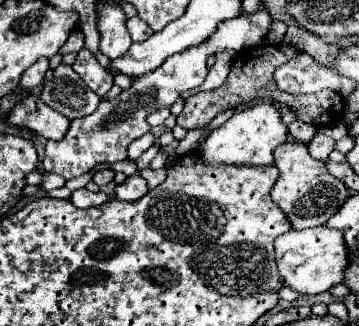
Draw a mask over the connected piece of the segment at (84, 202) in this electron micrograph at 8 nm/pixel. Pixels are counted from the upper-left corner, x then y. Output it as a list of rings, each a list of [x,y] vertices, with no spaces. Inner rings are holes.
[[[82,187],[82,189],[76,189],[76,191],[70,195],[70,201],[72,201],[76,207],[80,207],[80,209],[90,209],[90,207],[98,207],[98,205],[106,203],[106,201],[108,201],[108,195],[102,193],[102,191],[92,193],[92,191],[88,191],[86,187]]]

